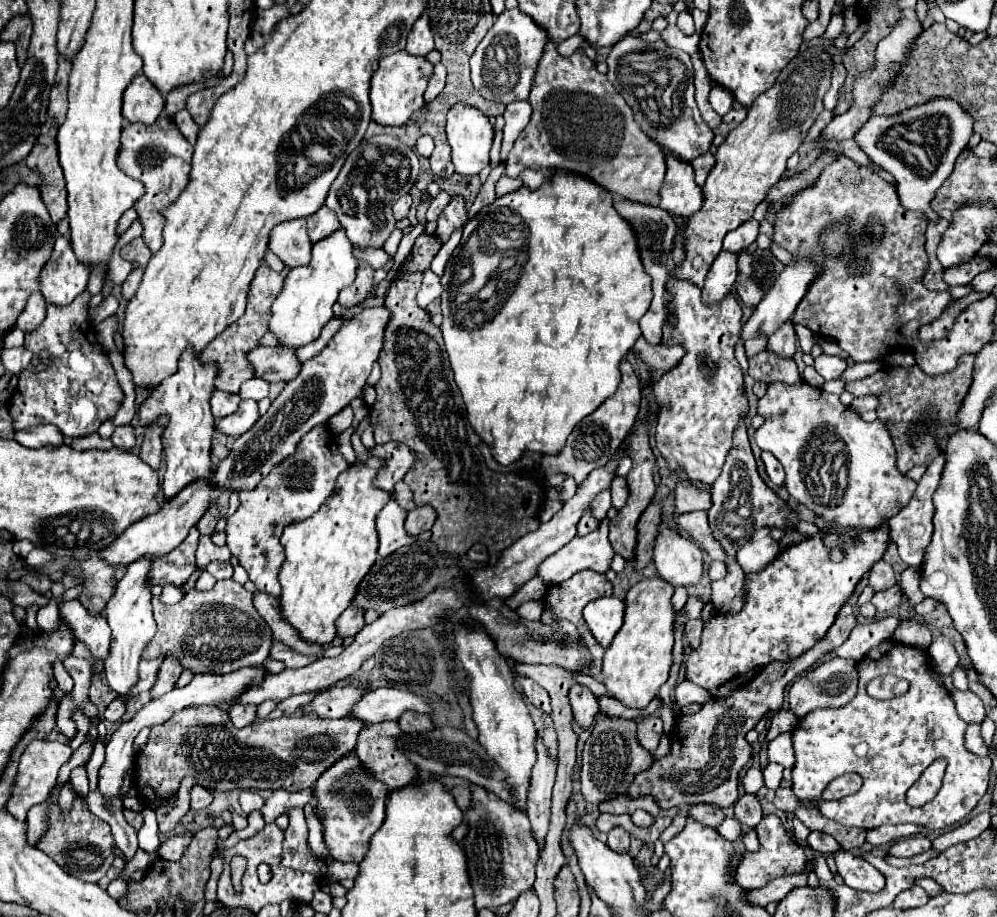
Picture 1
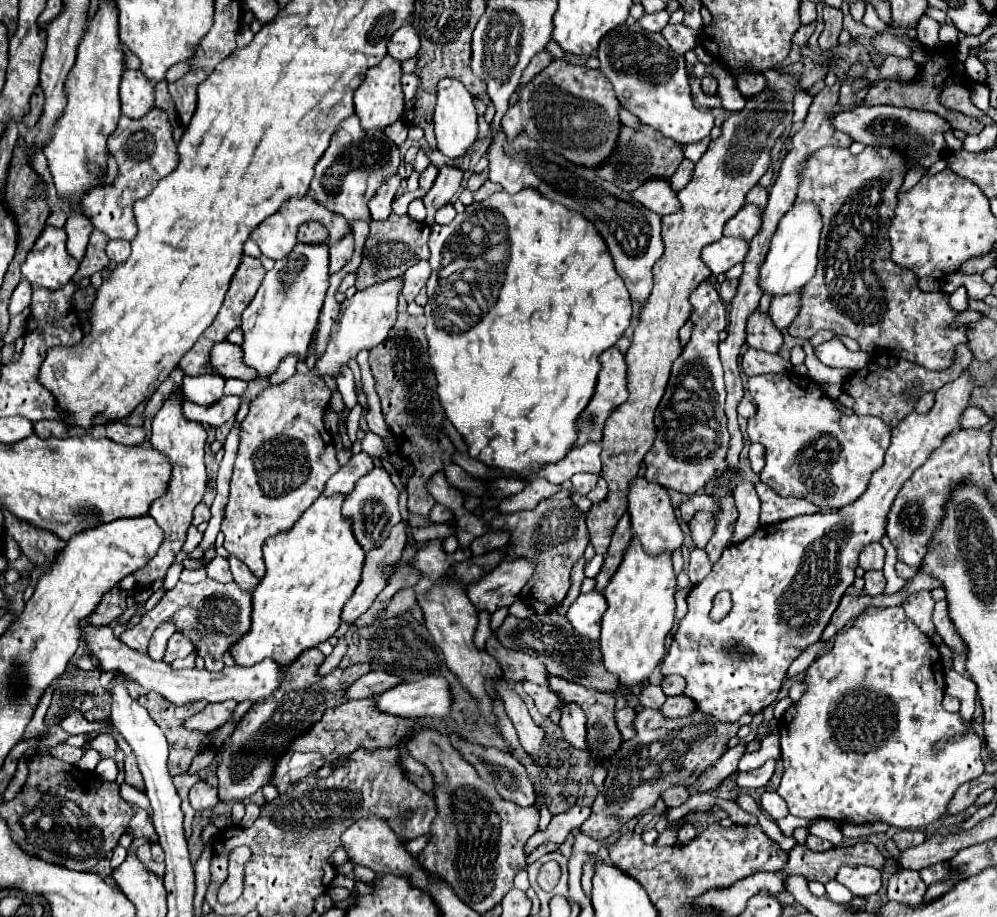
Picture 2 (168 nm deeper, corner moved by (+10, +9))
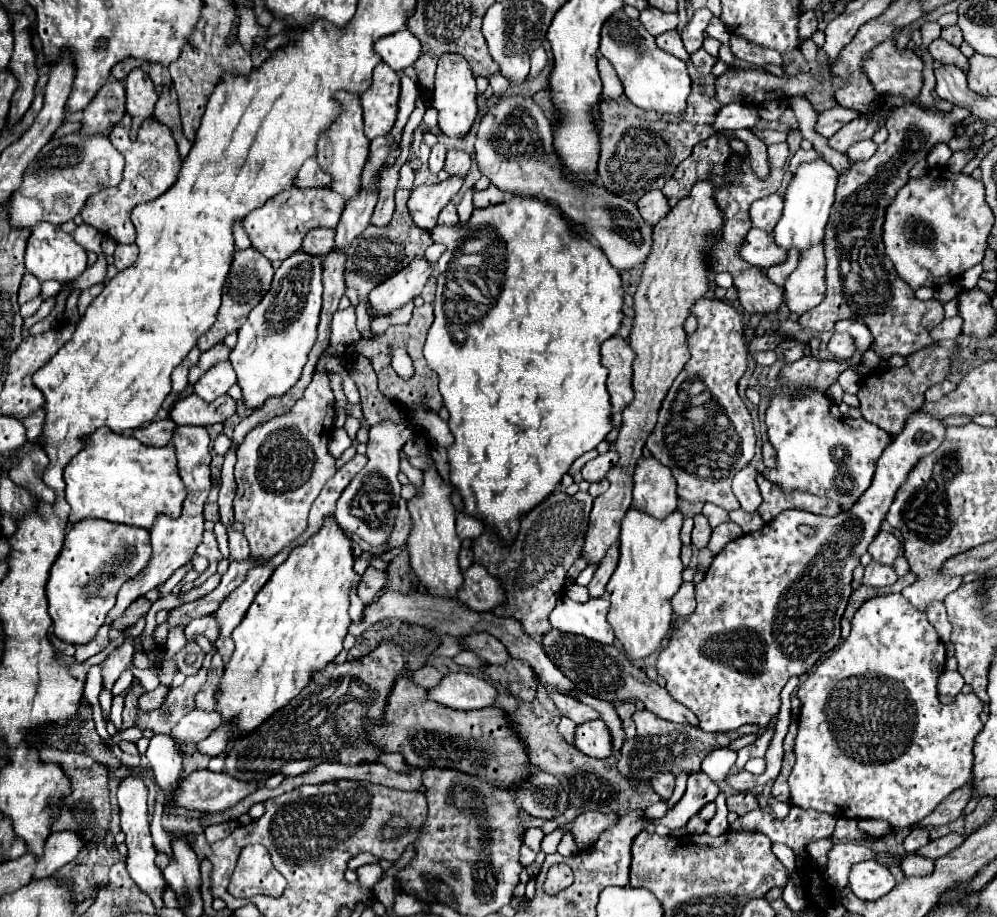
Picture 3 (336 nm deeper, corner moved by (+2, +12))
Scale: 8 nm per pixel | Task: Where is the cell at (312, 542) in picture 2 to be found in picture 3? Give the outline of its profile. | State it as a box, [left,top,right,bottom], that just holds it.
[216,516,362,734]

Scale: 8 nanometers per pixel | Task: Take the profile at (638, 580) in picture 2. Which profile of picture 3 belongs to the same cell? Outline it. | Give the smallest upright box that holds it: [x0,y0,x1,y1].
[606,508,684,660]

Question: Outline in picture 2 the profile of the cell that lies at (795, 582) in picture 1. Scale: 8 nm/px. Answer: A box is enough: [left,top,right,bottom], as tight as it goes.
[660,373,976,723]

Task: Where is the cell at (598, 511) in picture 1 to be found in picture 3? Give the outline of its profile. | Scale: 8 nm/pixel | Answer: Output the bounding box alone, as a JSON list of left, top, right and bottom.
[582,450,618,482]

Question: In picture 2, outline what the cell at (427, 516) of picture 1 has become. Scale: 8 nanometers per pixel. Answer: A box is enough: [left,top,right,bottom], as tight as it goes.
[342,523,406,623]

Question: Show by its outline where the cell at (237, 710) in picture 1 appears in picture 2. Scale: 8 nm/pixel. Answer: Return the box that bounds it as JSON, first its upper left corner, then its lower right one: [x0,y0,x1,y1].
[184,701,236,733]

